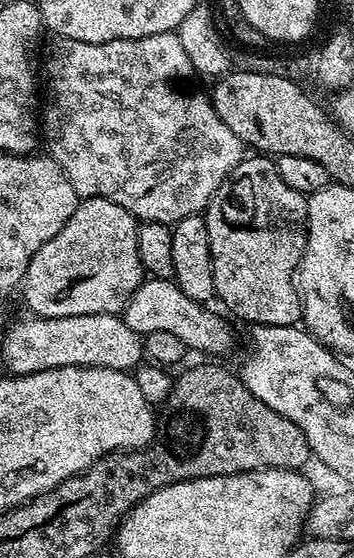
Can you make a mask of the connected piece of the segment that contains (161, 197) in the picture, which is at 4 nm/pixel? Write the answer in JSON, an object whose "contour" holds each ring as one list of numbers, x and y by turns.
{"contour":[[172,31,152,33,148,37,139,39,117,39,107,43,89,43,75,39,53,40,50,47,50,56,44,59,44,91,46,87,46,119,44,115,44,143,47,143,48,154,64,169,64,173,72,181,72,189,80,197,88,199,107,199,134,214,135,219,147,223,165,223,173,225,184,217,202,215,210,203,210,198,220,189,220,185,233,173,236,165,244,157,244,144,216,113,211,96,194,88,196,72,192,62,188,59,180,37]]}

